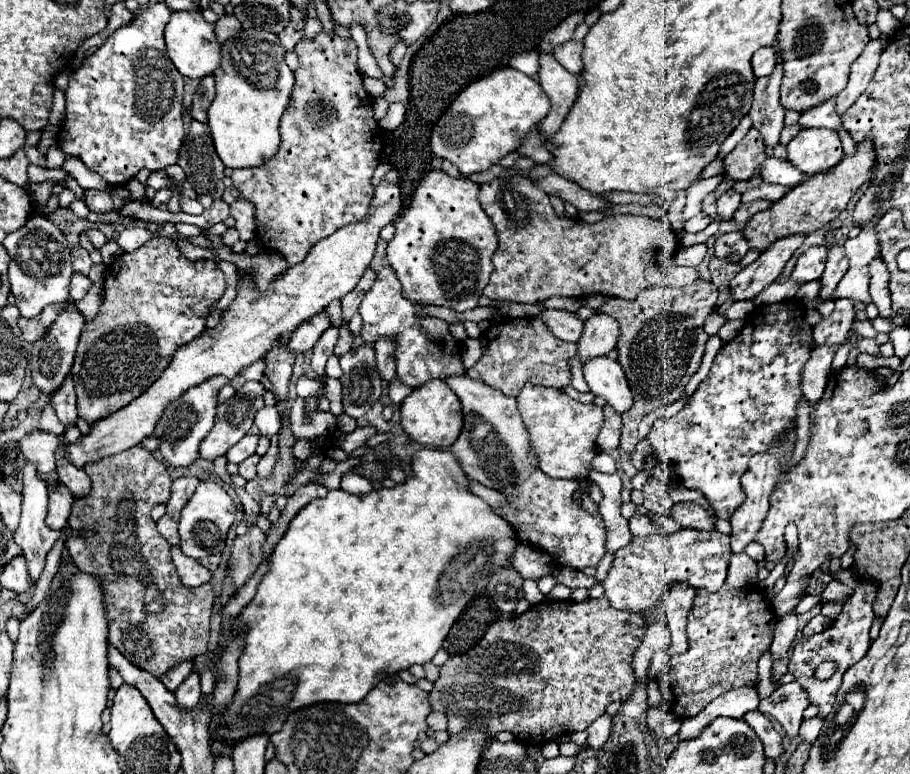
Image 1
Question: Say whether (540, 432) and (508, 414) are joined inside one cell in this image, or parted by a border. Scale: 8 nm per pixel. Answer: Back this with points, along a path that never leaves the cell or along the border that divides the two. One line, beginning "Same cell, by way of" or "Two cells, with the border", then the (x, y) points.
Two cells, with the border (517, 398), (518, 409), (529, 431), (530, 445), (536, 452), (539, 468), (547, 476), (552, 476), (553, 478), (576, 479)

